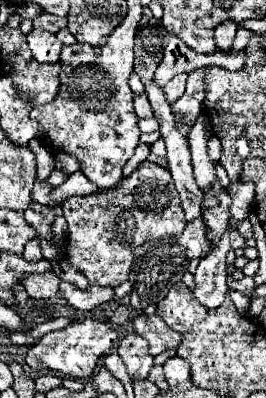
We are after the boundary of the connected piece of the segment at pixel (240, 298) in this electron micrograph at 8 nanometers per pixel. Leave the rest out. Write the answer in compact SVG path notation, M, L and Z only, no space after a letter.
M230 289L230 297L232 297L232 301L234 301L236 309L238 309L242 315L246 315L248 305L250 305L250 299L248 299L246 295L242 295L242 293L238 293L236 289Z

